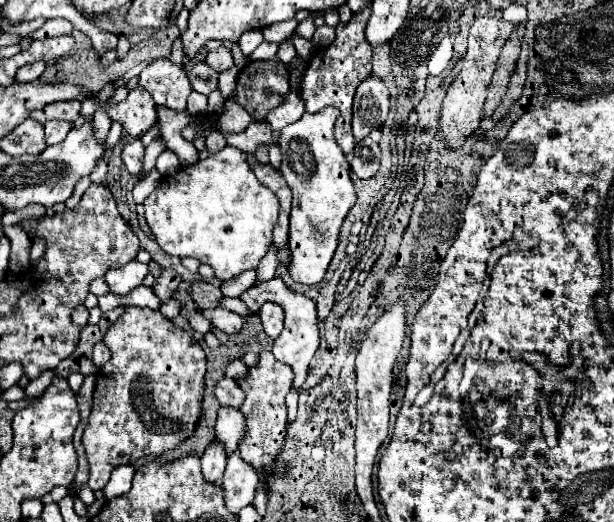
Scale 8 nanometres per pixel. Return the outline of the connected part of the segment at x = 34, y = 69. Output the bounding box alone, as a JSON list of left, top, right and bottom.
[16,64,46,82]

